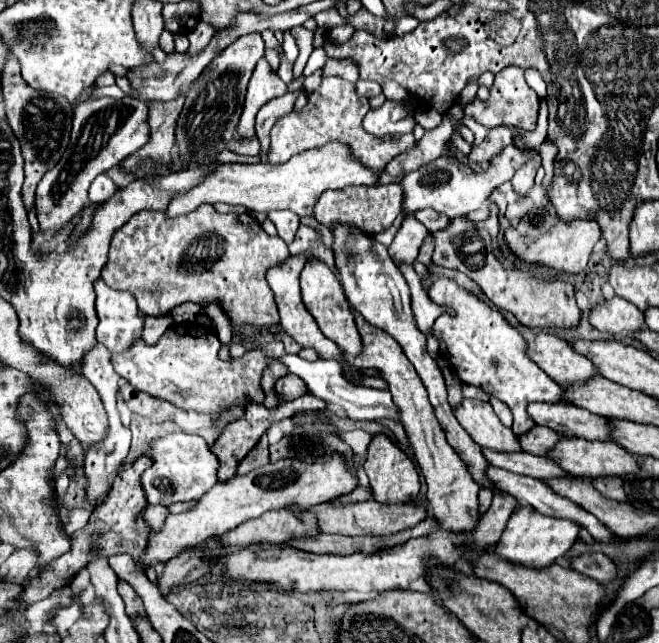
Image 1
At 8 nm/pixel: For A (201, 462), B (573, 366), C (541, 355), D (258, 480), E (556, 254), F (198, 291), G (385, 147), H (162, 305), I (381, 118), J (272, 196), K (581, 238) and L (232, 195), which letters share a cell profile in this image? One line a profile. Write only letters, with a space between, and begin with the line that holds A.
A
B C
D
E K
F H
G
I
J L

